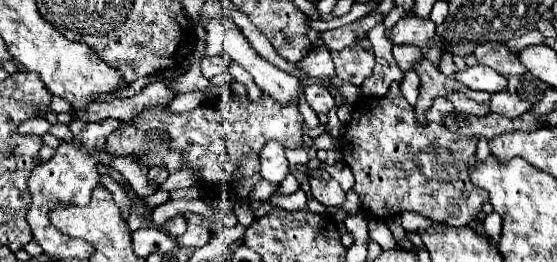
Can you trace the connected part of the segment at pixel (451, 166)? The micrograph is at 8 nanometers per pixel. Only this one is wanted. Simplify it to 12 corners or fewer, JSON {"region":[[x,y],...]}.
{"region":[[397,84],[341,136],[361,208],[467,226],[489,194],[477,138],[437,96],[419,124]]}

